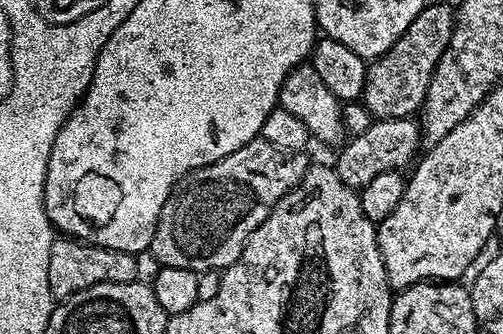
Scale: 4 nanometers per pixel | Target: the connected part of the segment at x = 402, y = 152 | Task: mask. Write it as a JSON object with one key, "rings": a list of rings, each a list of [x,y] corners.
{"rings":[[[412,118],[376,120],[364,134],[352,136],[339,149],[339,151],[341,150],[340,157],[334,161],[338,178],[342,178],[342,182],[346,182],[346,186],[359,190],[366,187],[372,179],[378,178],[378,174],[404,170],[404,167],[407,169],[417,159],[418,153],[421,151],[419,148],[420,140],[422,141],[422,128],[417,121],[416,124],[414,121],[415,119]]]}

